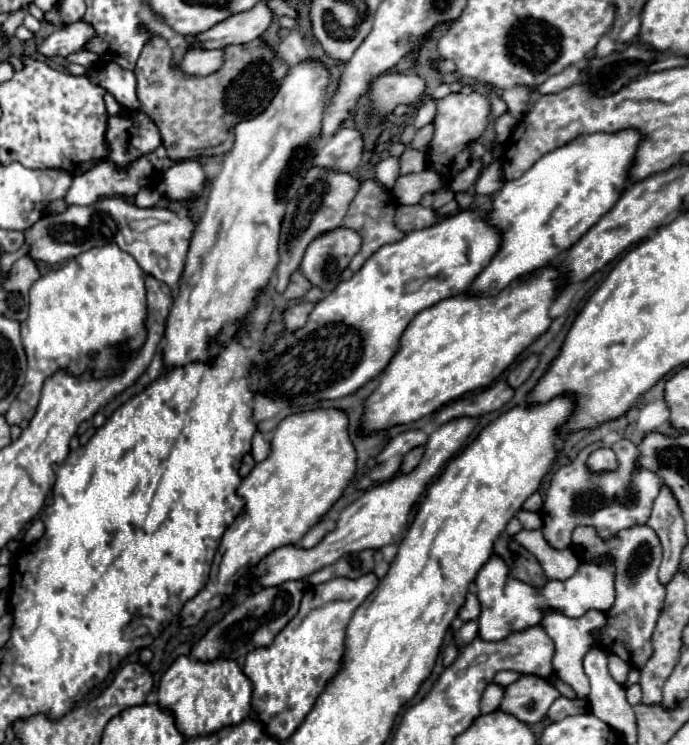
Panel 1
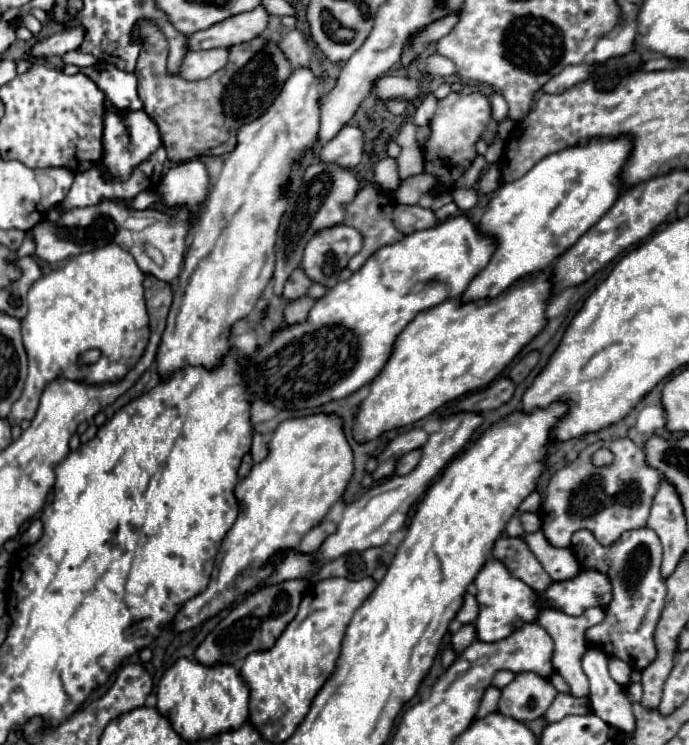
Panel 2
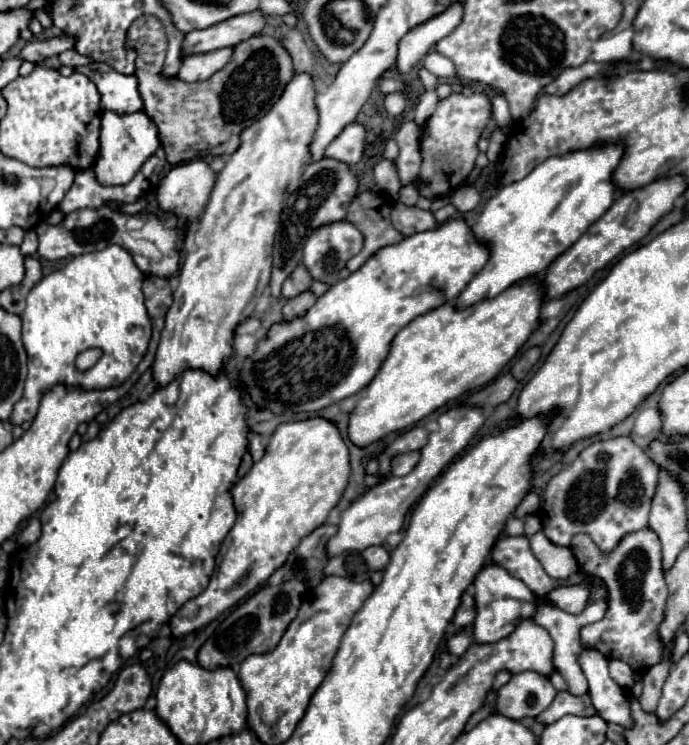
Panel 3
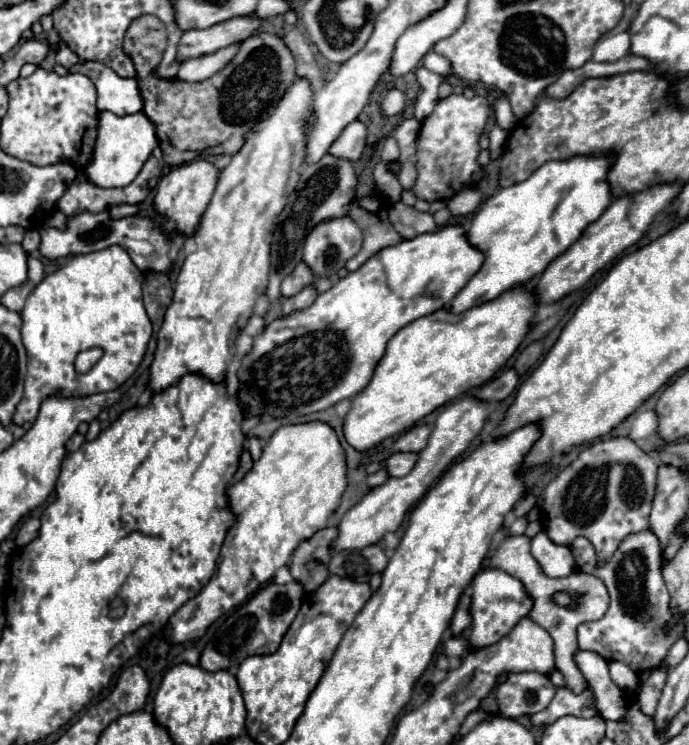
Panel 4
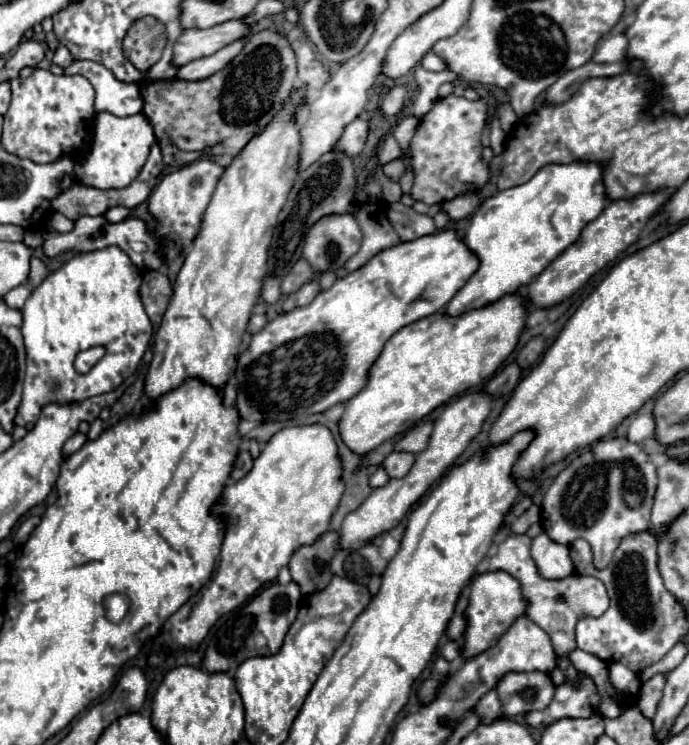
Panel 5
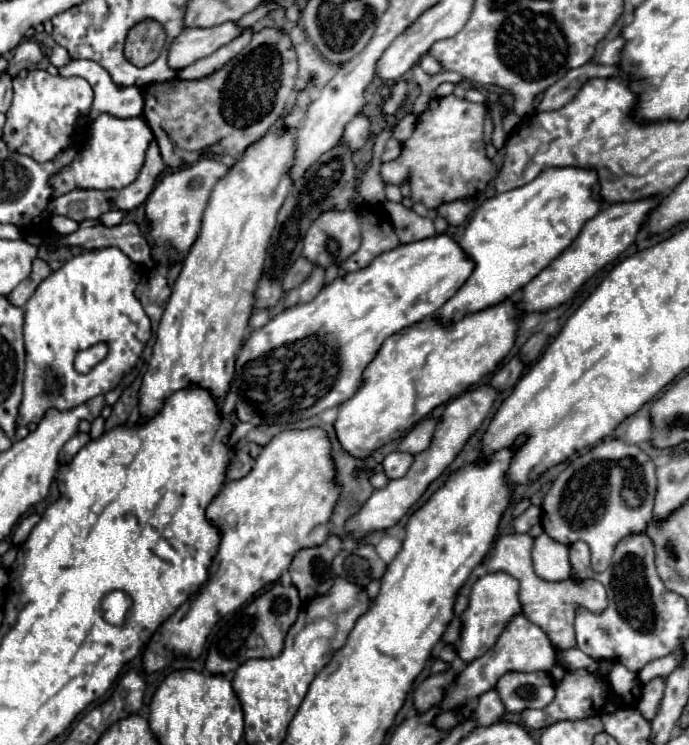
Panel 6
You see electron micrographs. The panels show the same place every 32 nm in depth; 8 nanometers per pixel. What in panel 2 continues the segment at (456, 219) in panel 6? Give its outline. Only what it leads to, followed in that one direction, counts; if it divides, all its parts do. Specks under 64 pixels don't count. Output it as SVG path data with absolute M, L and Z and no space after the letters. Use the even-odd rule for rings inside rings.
M456 188L456 190L452 192L452 200L454 200L454 204L456 204L462 212L468 212L470 208L476 206L476 202L478 202L478 192L476 192L476 188Z

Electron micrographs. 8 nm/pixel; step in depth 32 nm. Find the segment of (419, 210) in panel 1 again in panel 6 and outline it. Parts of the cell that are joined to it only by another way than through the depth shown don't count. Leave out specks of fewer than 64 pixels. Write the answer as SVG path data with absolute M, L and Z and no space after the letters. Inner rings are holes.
M386 202L384 210L398 234L400 244L418 242L418 240L436 236L436 230L430 218L422 218L414 210L404 208L402 204L394 204L394 202Z

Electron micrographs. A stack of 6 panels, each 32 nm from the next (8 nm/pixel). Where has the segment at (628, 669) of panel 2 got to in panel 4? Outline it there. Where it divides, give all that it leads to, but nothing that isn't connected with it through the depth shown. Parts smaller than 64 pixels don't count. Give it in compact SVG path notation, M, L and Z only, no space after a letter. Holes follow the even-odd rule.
M610 662L610 678L612 682L632 700L636 696L636 688L640 684L638 674L634 670L630 670L626 664L620 662Z

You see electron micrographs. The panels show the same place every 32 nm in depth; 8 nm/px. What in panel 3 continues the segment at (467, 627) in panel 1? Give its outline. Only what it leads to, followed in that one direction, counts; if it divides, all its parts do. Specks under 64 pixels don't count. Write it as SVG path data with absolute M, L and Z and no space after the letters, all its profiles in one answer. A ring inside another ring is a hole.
M460 630L458 634L454 634L452 638L448 638L446 642L446 650L450 656L462 656L472 644L472 638L470 638L470 632L468 630Z

